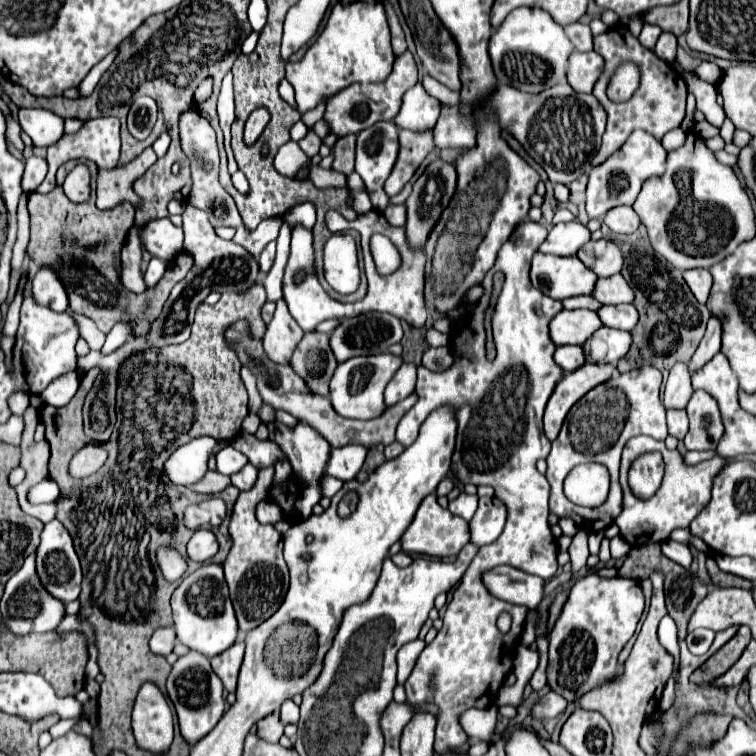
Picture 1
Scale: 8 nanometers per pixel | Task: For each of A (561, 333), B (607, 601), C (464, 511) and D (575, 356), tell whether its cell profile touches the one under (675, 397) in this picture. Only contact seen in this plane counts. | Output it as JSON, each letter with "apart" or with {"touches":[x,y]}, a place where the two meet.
{"A":"apart","B":"apart","C":"apart","D":"apart"}

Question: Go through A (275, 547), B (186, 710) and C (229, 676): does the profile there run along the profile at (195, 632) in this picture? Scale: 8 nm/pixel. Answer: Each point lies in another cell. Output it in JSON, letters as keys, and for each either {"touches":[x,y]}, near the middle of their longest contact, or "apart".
{"A":{"touches":[230,599]},"B":{"touches":[201,653]},"C":{"touches":[225,649]}}

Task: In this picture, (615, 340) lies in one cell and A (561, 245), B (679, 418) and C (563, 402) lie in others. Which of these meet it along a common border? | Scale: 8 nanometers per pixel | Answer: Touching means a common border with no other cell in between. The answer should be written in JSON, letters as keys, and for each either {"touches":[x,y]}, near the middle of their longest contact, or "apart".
{"A":"apart","B":"apart","C":{"touches":[601,363]}}

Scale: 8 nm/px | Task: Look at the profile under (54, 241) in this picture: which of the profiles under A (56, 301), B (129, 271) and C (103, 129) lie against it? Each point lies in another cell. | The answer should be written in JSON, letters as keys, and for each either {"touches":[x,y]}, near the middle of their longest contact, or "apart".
{"A":{"touches":[62,281]},"B":{"touches":[120,272]},"C":{"touches":[45,193]}}

